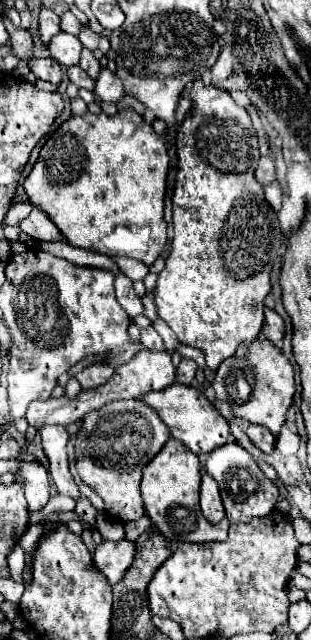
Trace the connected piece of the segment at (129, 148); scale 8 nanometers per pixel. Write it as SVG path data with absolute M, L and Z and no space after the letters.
M125 109L121 113L117 113L115 117L107 117L105 113L93 115L93 113L85 113L85 115L73 115L71 119L67 119L65 123L61 123L61 127L47 139L47 143L43 145L37 163L33 165L33 171L29 173L29 177L23 181L27 199L43 209L47 213L47 217L57 225L57 229L61 231L61 235L65 237L65 241L73 247L81 247L87 251L95 251L95 253L103 253L103 255L123 255L123 257L133 257L133 259L141 259L145 265L151 265L165 249L167 243L167 223L163 221L163 199L165 199L165 191L167 191L167 171L169 171L169 155L163 143L163 137L157 135L153 131L151 125L147 125L133 109Z

